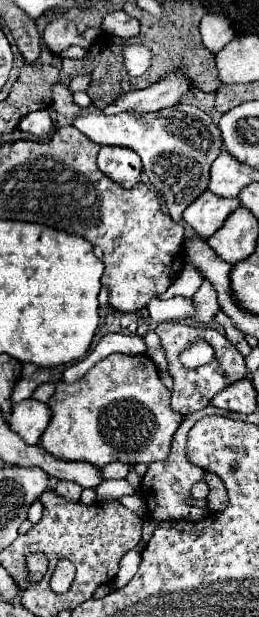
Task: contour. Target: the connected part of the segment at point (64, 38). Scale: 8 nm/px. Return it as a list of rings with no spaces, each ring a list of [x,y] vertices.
[[[57,17],[57,19],[53,19],[53,21],[45,27],[43,39],[45,39],[45,45],[47,45],[55,55],[59,55],[61,51],[65,51],[65,49],[71,47],[71,45],[89,47],[99,33],[101,33],[101,29],[87,29],[85,33],[79,33],[69,19]]]

